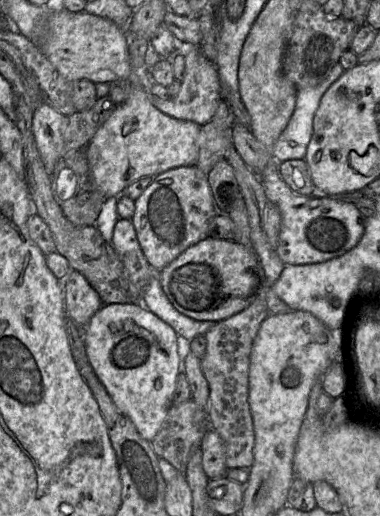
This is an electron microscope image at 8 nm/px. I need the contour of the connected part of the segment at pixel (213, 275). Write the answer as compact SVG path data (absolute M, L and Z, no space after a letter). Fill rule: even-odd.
M206 238L159 271L159 281L171 304L181 314L198 321L219 322L246 309L261 290L265 277L250 246Z

